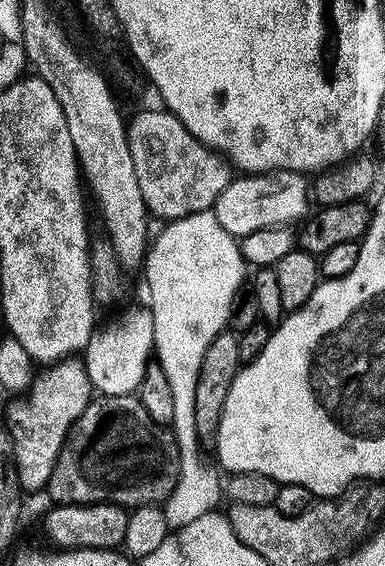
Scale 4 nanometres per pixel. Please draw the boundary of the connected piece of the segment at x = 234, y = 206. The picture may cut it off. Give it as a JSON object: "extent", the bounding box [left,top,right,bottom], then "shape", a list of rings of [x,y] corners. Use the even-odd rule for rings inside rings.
{"extent":[213,171,311,239],"shape":[[[296,171],[253,173],[234,178],[214,203],[213,210],[219,223],[237,239],[259,229],[296,224],[296,219],[306,218],[309,199],[311,203],[311,187],[305,179],[304,174]]]}

